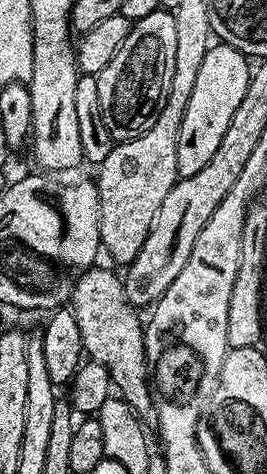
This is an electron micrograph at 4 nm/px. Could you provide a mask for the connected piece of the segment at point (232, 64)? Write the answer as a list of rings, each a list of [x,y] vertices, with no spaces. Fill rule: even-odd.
[[[213,43],[206,58],[202,58],[202,67],[198,70],[198,79],[194,82],[194,94],[190,94],[190,102],[186,106],[186,114],[178,130],[176,171],[181,177],[198,174],[198,170],[202,170],[206,162],[210,162],[214,150],[218,150],[222,134],[226,134],[226,126],[230,126],[230,118],[234,118],[238,102],[242,102],[242,94],[246,94],[249,75],[249,57],[228,44]]]

